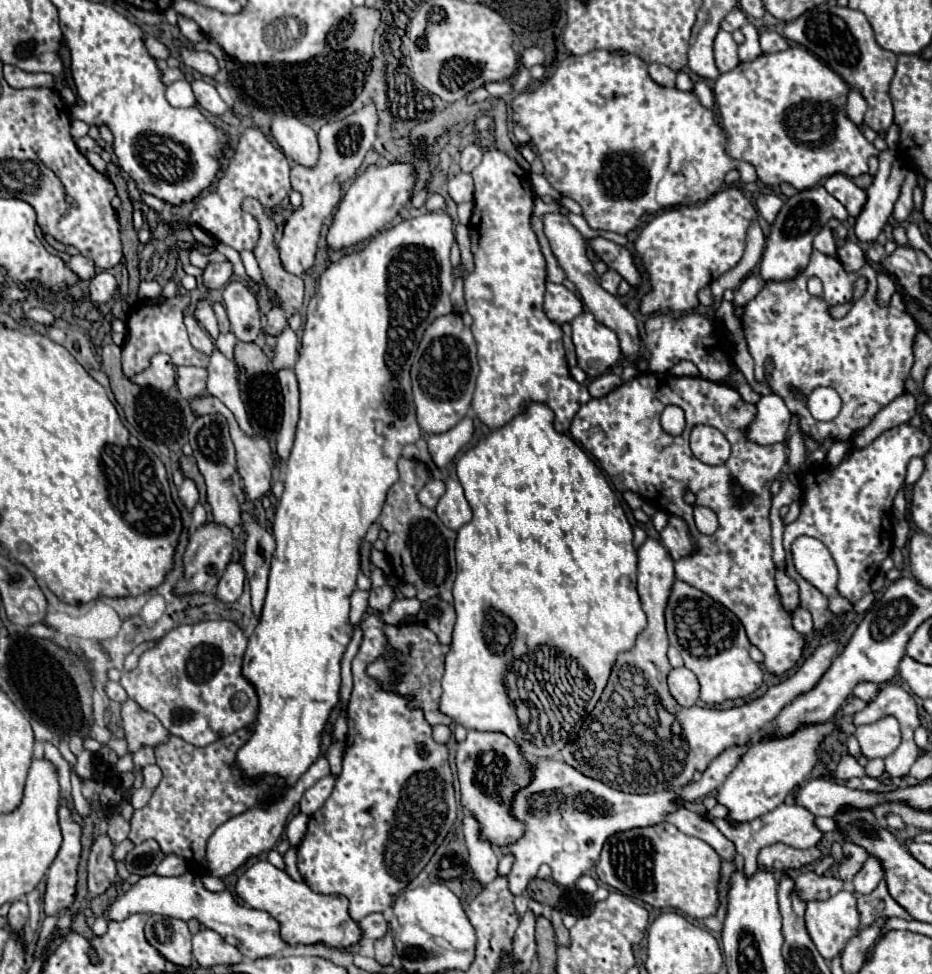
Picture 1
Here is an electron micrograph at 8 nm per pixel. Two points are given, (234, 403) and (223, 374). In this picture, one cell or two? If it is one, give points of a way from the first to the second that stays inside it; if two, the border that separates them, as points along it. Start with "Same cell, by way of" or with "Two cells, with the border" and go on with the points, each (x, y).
Same cell, by way of (231, 388)

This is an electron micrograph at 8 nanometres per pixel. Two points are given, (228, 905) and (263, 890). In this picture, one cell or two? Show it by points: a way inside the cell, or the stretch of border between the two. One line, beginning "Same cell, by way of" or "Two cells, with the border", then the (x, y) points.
Two cells, with the border (232, 889), (242, 904), (253, 909), (266, 911), (277, 919), (281, 924), (283, 941), (286, 941), (291, 948)

